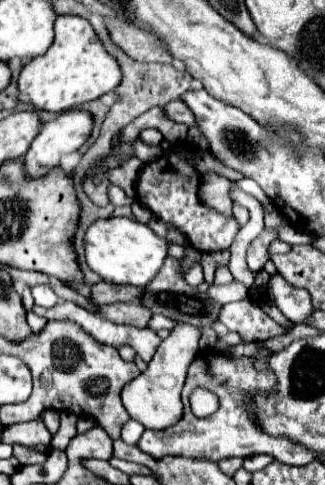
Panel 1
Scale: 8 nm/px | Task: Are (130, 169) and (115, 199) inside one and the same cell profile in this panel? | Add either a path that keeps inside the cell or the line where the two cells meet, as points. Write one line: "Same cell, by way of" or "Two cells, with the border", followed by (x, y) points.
Two cells, with the border (108, 183), (114, 183), (120, 186), (120, 188), (124, 190), (126, 196), (130, 199), (130, 201)

